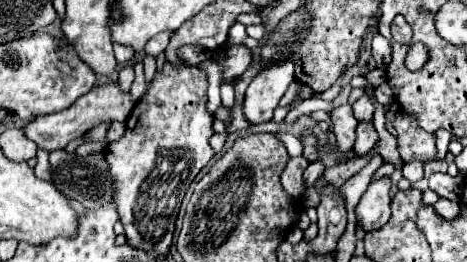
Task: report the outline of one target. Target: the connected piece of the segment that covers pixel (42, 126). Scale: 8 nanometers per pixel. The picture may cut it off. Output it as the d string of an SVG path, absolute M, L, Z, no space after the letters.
M105 83L101 87L95 87L93 91L89 91L87 95L79 97L71 107L59 111L59 113L51 113L51 115L41 115L29 123L23 125L25 137L29 137L31 141L37 143L39 149L45 151L55 151L55 149L63 149L69 141L81 137L85 131L89 131L91 127L95 127L101 121L125 121L129 117L133 109L133 101L129 93L121 93L117 83Z

